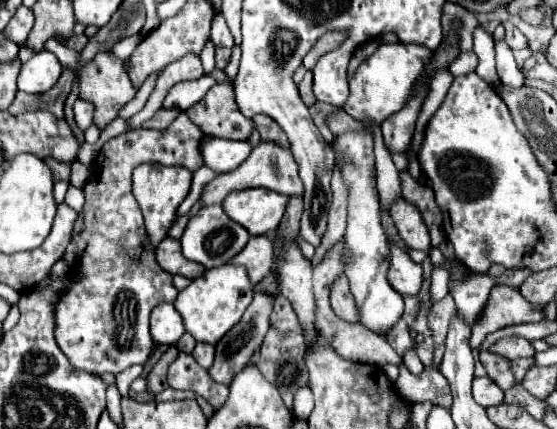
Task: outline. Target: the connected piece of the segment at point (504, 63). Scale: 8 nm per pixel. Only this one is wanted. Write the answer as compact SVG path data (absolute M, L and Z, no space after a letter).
M496 41L496 67L498 67L498 75L500 81L506 85L522 85L524 83L524 73L520 71L520 67L514 61L514 55L510 51L510 47L506 45L506 41Z

